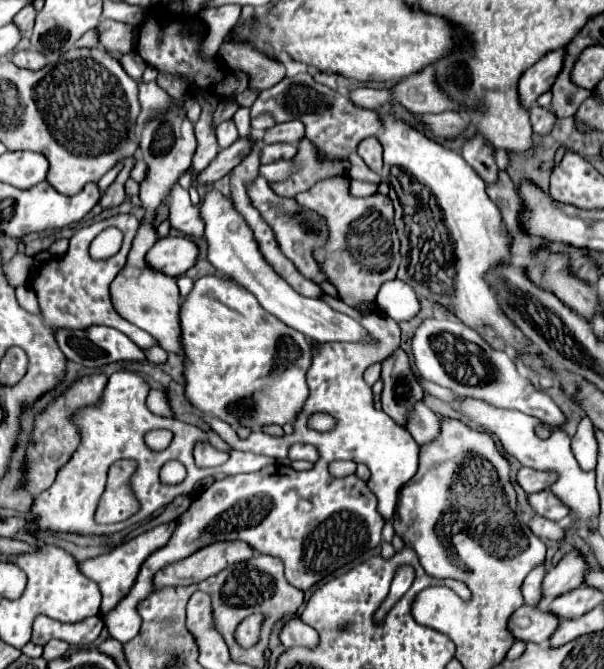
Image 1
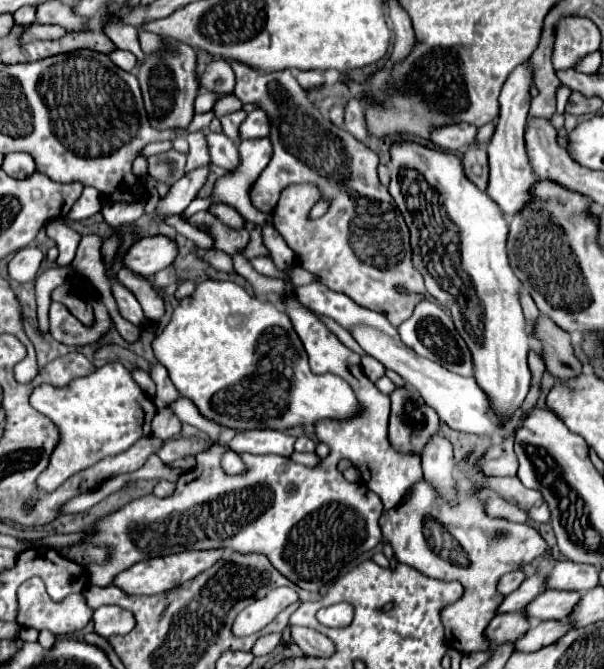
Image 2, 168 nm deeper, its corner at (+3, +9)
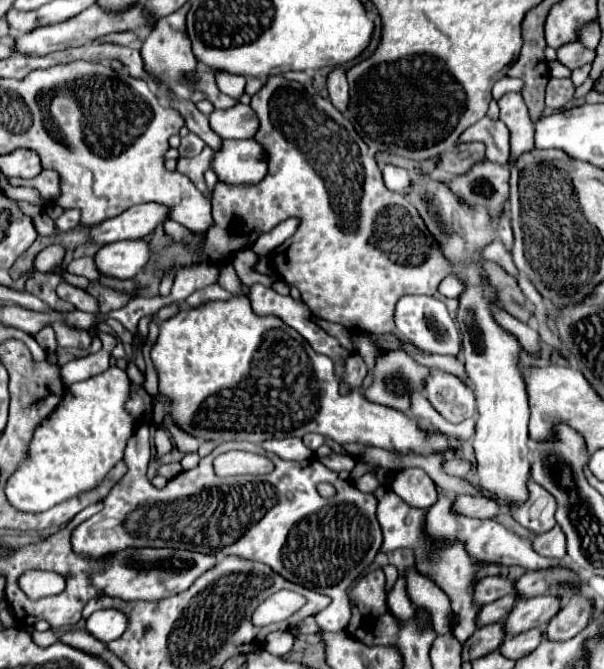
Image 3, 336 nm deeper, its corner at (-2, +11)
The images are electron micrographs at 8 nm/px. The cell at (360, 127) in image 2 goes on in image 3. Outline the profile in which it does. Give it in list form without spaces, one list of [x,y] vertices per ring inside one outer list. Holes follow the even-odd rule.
[[[334,69],[328,75],[326,89],[330,93],[332,105],[338,107],[342,113],[346,113],[348,111],[348,81],[346,81],[346,73],[342,69]]]

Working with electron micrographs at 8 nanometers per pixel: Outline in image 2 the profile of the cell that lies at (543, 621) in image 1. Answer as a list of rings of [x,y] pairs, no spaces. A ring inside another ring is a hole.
[[[523,613],[517,615],[495,615],[485,629],[485,637],[493,645],[515,643],[529,629],[529,619]]]

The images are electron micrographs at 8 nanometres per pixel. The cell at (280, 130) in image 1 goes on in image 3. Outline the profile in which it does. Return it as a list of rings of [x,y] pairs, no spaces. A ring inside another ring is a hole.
[[[238,103],[234,109],[212,111],[210,127],[222,139],[248,139],[258,133],[258,117],[254,117],[254,109]]]

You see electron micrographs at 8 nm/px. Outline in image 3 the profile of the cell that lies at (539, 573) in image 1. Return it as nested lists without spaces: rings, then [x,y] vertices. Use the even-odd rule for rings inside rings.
[[[492,575],[492,577],[484,577],[482,581],[476,583],[474,601],[478,605],[486,605],[508,593],[514,593],[514,581],[510,581],[508,577],[502,577],[502,575]]]

